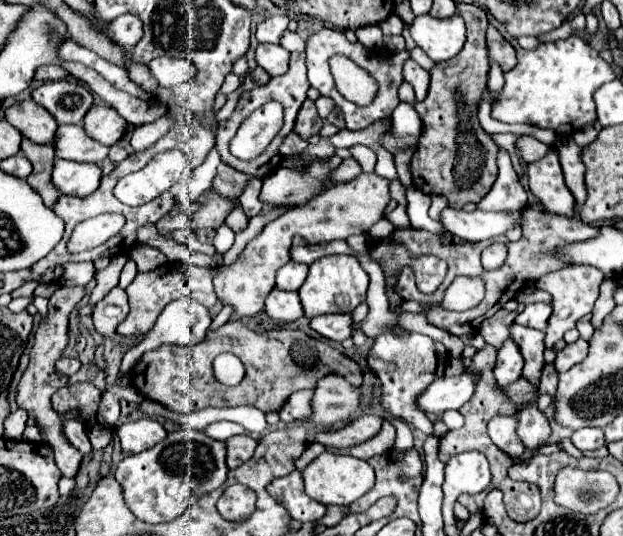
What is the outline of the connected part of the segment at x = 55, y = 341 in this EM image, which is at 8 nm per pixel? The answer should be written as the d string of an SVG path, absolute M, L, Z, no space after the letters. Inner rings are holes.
M74 286L74 288L58 288L48 304L48 316L42 318L40 328L36 330L36 342L34 348L30 352L30 364L22 376L22 380L18 382L16 388L16 402L20 408L24 408L28 412L30 418L36 420L36 426L40 428L40 436L42 436L42 444L48 444L54 452L54 460L56 466L60 468L60 472L64 476L74 476L78 472L78 464L82 460L82 454L72 448L72 444L68 444L68 440L64 440L64 432L62 432L62 418L52 410L50 404L50 396L60 390L62 386L66 386L68 378L66 376L58 376L54 370L54 362L60 358L62 350L68 344L68 316L70 312L76 308L76 304L84 298L86 288L84 286Z

